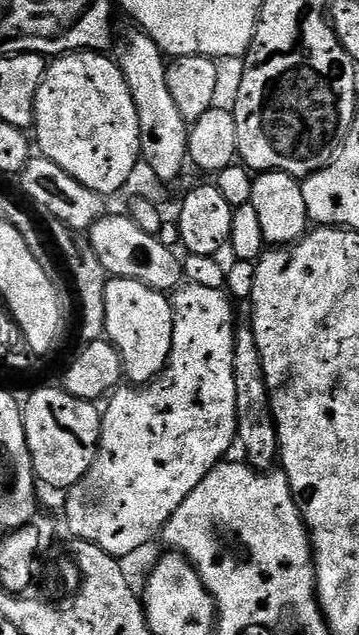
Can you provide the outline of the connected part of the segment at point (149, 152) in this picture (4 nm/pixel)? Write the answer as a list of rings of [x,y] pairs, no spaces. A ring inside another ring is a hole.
[[[141,29],[127,31],[123,35],[123,40],[119,43],[119,55],[117,62],[125,81],[131,90],[133,105],[137,105],[137,117],[141,125],[141,159],[153,167],[154,173],[160,181],[175,179],[183,171],[183,166],[188,166],[189,156],[187,154],[187,137],[189,134],[189,120],[183,116],[181,109],[177,109],[177,101],[173,101],[173,93],[169,93],[169,81],[167,80],[167,64],[163,51]]]

